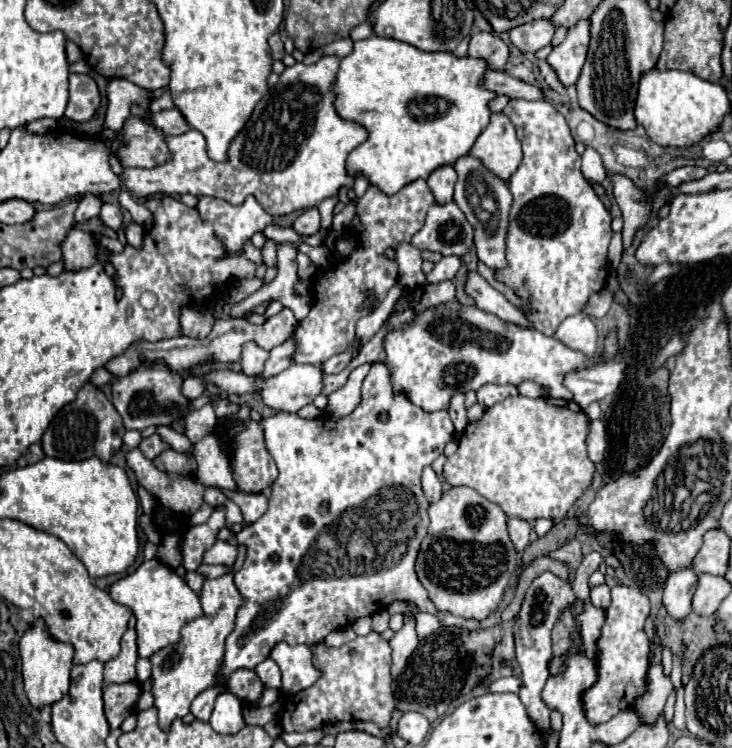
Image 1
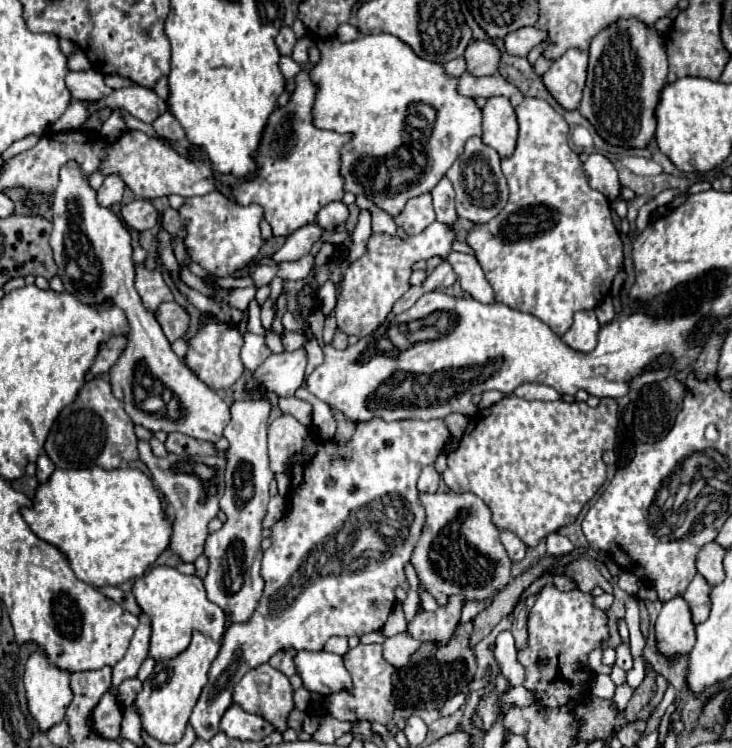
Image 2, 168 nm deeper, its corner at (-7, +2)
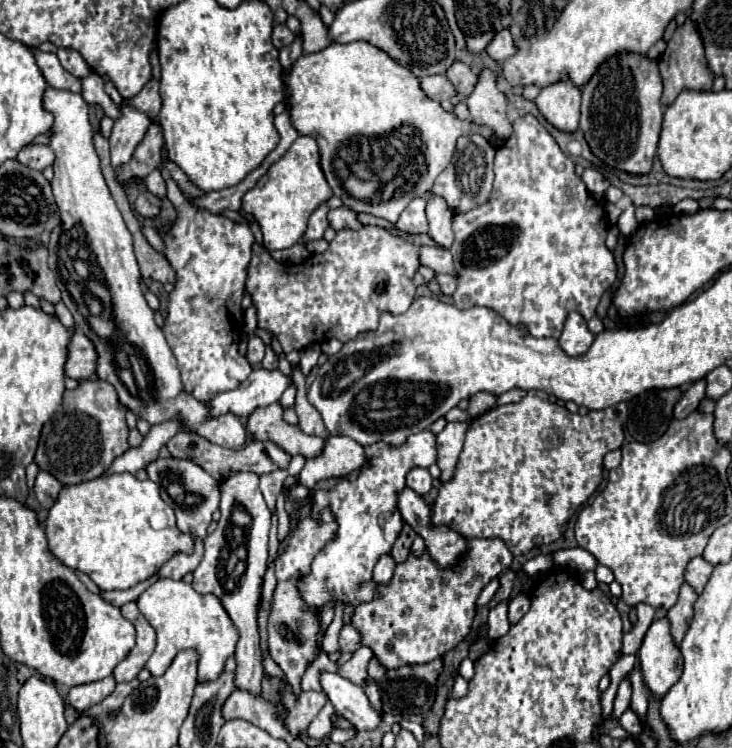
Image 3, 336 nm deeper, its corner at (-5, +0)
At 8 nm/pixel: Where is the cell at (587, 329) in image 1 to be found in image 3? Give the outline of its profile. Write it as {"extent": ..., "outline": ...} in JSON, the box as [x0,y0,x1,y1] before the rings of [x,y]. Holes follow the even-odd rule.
{"extent":[559,313,595,355],"outline":[[[569,313],[569,319],[565,321],[565,329],[559,337],[559,345],[567,355],[583,355],[591,343],[593,343],[595,335],[589,331],[587,321],[579,315],[579,313]]]}

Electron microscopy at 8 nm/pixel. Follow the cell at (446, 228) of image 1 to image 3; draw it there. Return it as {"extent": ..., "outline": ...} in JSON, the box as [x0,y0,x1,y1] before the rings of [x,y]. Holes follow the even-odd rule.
{"extent":[245,227,421,353],"outline":[[[361,227],[359,231],[341,229],[337,231],[335,239],[329,243],[325,253],[311,255],[303,263],[291,267],[289,263],[277,263],[267,253],[267,249],[255,243],[245,287],[251,293],[253,303],[257,307],[257,325],[265,331],[271,331],[279,339],[285,353],[289,353],[291,349],[305,349],[309,341],[323,343],[335,337],[341,343],[347,343],[349,339],[355,339],[359,333],[375,331],[379,325],[379,317],[383,313],[401,315],[413,303],[415,285],[411,281],[415,271],[421,267],[419,249],[419,245],[393,237],[383,227]]]}

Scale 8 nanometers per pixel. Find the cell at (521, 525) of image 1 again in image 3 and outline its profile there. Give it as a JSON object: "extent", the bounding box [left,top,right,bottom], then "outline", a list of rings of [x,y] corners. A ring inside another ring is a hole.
{"extent":[353,539,513,667],"outline":[[[469,539],[469,555],[465,555],[465,563],[457,567],[457,571],[441,571],[437,565],[429,559],[425,553],[423,557],[413,557],[405,563],[399,563],[395,567],[391,583],[377,585],[381,591],[381,599],[375,599],[373,603],[363,603],[353,613],[353,625],[365,635],[367,647],[373,649],[373,655],[387,667],[401,667],[401,665],[415,665],[415,663],[429,663],[437,657],[443,657],[447,651],[451,651],[455,645],[459,645],[473,623],[475,615],[475,599],[481,593],[481,589],[495,577],[499,577],[503,571],[507,571],[513,563],[513,553],[507,549],[507,545],[501,539]]]}

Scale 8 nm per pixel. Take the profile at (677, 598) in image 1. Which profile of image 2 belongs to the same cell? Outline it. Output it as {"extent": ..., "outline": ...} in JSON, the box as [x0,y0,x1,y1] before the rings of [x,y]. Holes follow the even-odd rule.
{"extent":[655,597,695,659],"outline":[[[683,597],[663,603],[663,609],[655,621],[655,643],[657,651],[669,659],[691,653],[695,645],[695,625]]]}

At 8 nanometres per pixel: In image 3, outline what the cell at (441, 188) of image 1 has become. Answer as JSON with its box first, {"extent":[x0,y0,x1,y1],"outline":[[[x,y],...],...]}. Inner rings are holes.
{"extent":[427,193,453,249],"outline":[[[437,193],[427,197],[427,219],[429,219],[429,235],[443,247],[449,249],[453,243],[453,211],[445,203],[445,199]]]}

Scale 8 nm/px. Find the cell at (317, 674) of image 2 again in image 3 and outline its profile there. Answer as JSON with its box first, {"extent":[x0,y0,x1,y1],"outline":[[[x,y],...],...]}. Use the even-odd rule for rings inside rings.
{"extent":[321,673,381,729],"outline":[[[321,673],[321,687],[333,703],[335,711],[347,717],[355,729],[375,729],[381,721],[381,713],[373,711],[361,685],[347,681],[337,673]]]}

